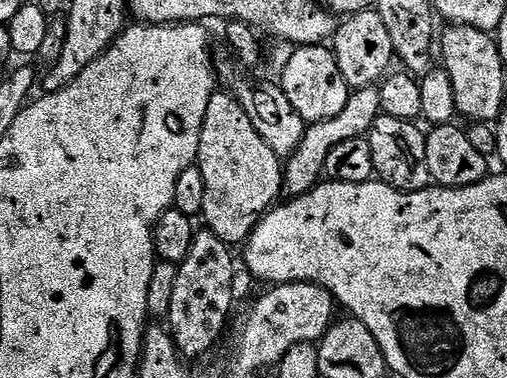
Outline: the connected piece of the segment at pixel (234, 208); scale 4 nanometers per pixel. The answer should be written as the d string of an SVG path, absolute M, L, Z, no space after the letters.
M215 91L208 102L200 134L196 172L202 175L202 216L206 219L205 227L214 232L216 238L231 246L249 240L250 233L262 221L262 217L275 207L279 199L277 196L281 197L284 192L283 161L274 153L272 146L268 146L268 142L256 134L256 126L252 126L248 114L244 114L240 102L229 91Z

